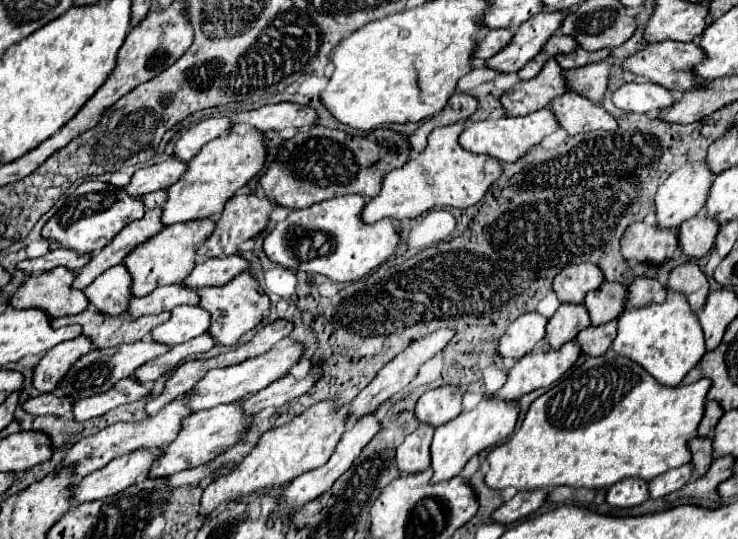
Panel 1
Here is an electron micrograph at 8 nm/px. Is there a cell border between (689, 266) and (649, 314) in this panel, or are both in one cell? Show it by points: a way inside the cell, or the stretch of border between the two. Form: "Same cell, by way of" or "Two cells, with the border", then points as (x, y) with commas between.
Two cells, with the border (669, 292), (685, 293), (686, 297), (688, 298), (688, 303), (690, 303), (690, 307), (692, 308), (692, 311), (699, 312)

